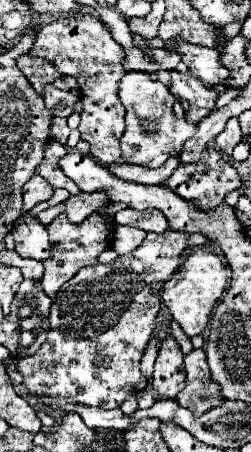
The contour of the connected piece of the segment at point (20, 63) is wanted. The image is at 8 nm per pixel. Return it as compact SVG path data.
M23 54L21 58L17 58L17 68L25 74L29 84L37 90L37 94L43 94L43 88L47 84L61 78L61 74L53 70L51 64L45 64L43 58L33 58L31 54Z

